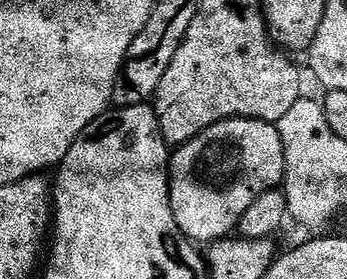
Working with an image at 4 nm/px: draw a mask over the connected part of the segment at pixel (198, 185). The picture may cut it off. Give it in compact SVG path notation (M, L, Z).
M224 119L221 123L215 123L212 127L207 127L202 133L198 133L187 143L179 144L175 148L174 154L170 159L170 186L168 195L172 198L172 212L174 221L180 226L180 234L187 239L195 241L197 244L211 245L218 239L231 236L237 230L242 213L254 205L254 201L263 191L271 191L279 188L284 181L284 150L282 149L282 137L280 136L279 126L275 123L267 123L261 119Z

